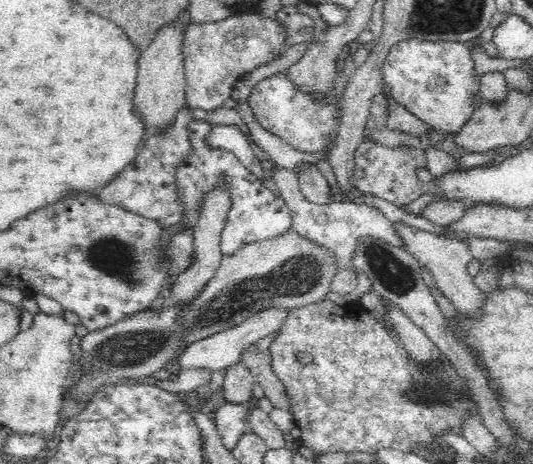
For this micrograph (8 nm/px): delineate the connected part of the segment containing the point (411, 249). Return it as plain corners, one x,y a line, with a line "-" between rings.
403,223
393,224
393,227
401,243
405,243
403,250
413,255
421,266
425,266
433,274
437,288
449,299
456,310
461,315
478,316
482,312
481,306
486,300
486,294
475,285
474,278
469,275
468,264
473,258
469,243
409,227

